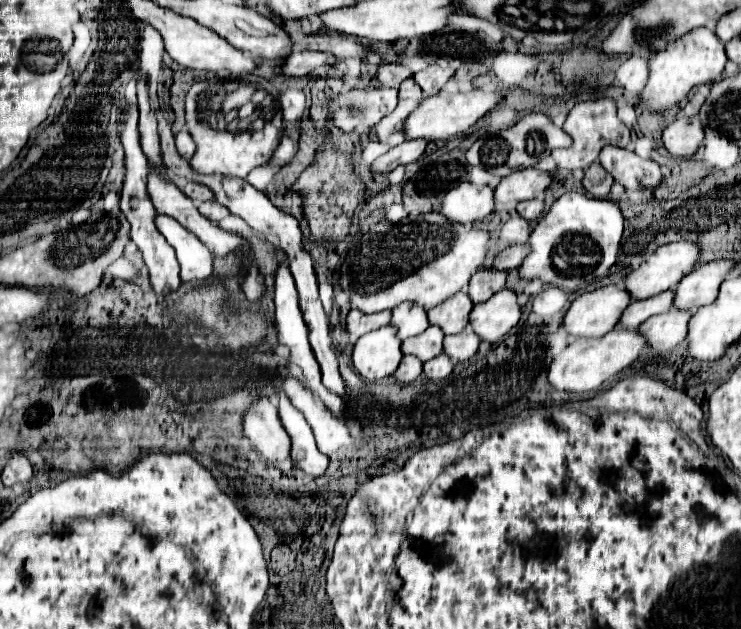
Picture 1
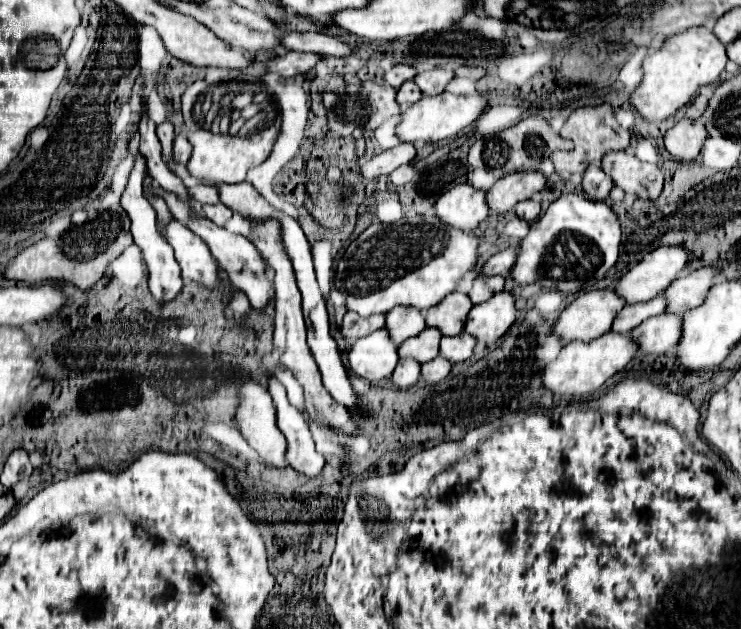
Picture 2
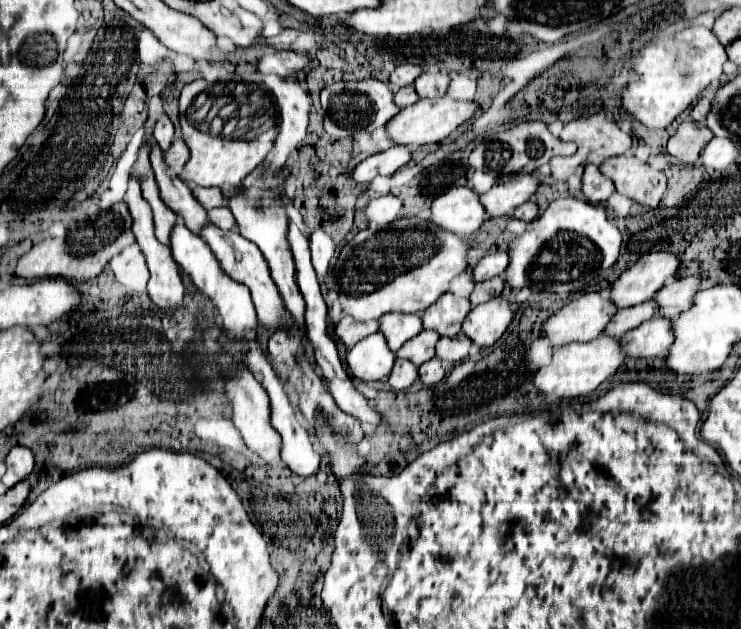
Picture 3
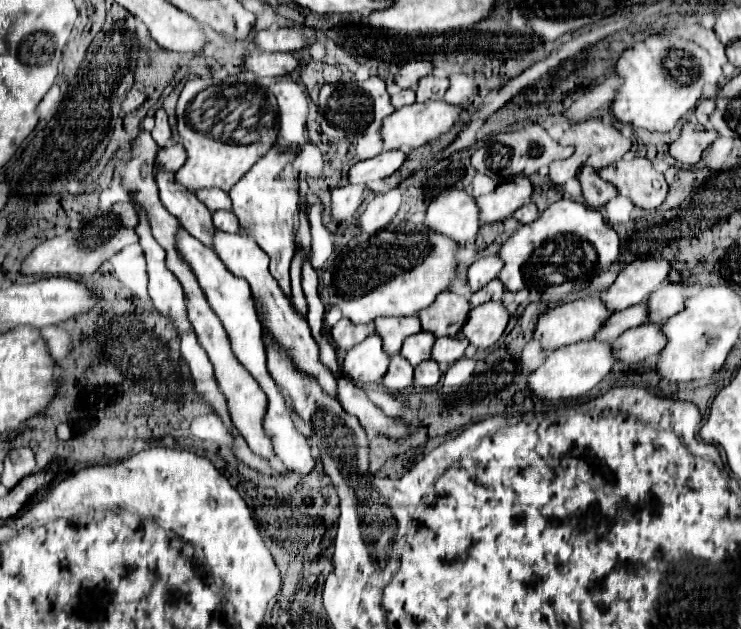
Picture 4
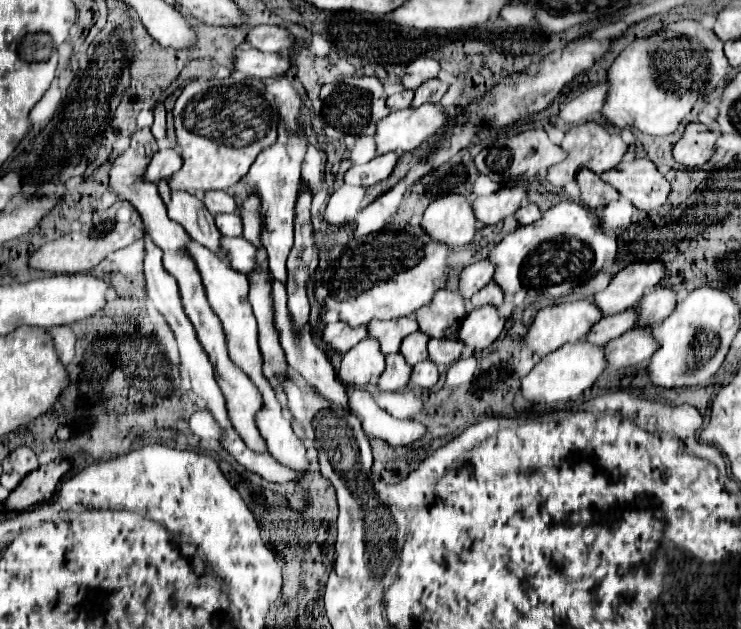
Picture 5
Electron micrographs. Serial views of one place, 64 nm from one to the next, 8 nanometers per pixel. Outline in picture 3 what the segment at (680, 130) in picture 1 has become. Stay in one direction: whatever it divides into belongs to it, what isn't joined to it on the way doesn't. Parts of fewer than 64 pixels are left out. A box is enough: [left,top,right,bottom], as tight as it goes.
[668,122,714,164]

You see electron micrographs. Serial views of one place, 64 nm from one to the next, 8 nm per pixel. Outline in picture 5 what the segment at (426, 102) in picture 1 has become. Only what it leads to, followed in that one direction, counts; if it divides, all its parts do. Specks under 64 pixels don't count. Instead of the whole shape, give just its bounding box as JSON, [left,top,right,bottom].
[376,104,448,154]

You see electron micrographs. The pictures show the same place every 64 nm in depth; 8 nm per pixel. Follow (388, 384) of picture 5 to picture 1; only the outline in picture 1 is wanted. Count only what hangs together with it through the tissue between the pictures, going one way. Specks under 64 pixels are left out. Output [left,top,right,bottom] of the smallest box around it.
[394,356,422,384]

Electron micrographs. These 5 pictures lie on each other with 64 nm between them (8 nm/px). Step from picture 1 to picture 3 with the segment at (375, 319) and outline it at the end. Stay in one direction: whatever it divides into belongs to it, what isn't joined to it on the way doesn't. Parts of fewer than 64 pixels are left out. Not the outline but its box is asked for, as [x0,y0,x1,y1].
[334,316,380,348]

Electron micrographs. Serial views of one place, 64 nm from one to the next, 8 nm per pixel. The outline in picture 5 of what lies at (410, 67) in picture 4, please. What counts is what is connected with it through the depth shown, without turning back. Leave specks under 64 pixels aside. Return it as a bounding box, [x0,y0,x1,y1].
[402,58,440,90]

